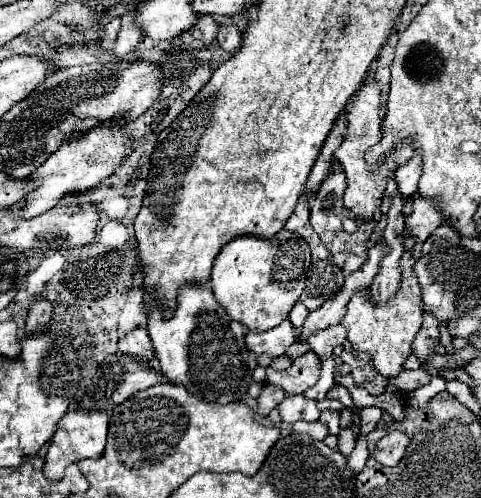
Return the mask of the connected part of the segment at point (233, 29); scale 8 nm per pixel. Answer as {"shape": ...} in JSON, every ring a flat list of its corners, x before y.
{"shape":[[221,24,219,34,217,34,217,42,219,42,219,46,223,50,235,52,239,48,239,44,241,44,241,34,239,34,237,26,233,26,233,24]]}

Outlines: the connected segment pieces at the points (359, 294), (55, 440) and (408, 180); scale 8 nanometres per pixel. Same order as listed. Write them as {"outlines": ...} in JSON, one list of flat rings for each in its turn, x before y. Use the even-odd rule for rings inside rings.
{"outlines":[[[405,250,401,256,401,286,393,294,393,298,385,304,373,304,369,296,369,288,357,290,355,296,347,304,347,314,343,316,341,324,347,328,347,340,355,350,371,352,373,354,373,366,383,376,397,376,403,370,405,358,413,352,411,342,415,338,415,332,421,326,421,314,423,314,423,300,421,300,421,288,417,282,417,276,413,272,413,256,411,250]],[[75,408,65,412,65,416,59,420,57,430,49,442,49,450,45,454,45,466,43,474,51,480,57,482,63,478,65,466,71,462,77,462,81,458,99,458,105,448,105,438,107,438,107,426,109,426,109,416,105,410,83,410]],[[415,150,415,154,409,158,409,162,405,162,403,166,399,166,395,170,395,180,397,180,399,192,403,198,417,192,419,174,421,174,421,150]]]}

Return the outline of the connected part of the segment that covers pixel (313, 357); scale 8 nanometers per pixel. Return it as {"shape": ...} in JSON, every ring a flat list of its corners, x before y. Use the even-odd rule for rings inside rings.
{"shape":[[305,352,299,358,293,360,293,364,287,370,275,370,267,368,267,384,279,386,285,390,285,394,303,394,309,386,315,386,319,380,319,368,321,360,315,352]]}

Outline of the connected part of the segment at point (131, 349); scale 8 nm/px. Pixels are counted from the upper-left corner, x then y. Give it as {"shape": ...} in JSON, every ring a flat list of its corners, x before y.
{"shape":[[137,326,135,330,131,330,123,338,119,338,117,346,119,346,121,354,131,354,131,356,141,358,141,360,151,360,153,358,151,340,149,340,149,334,143,326]]}

